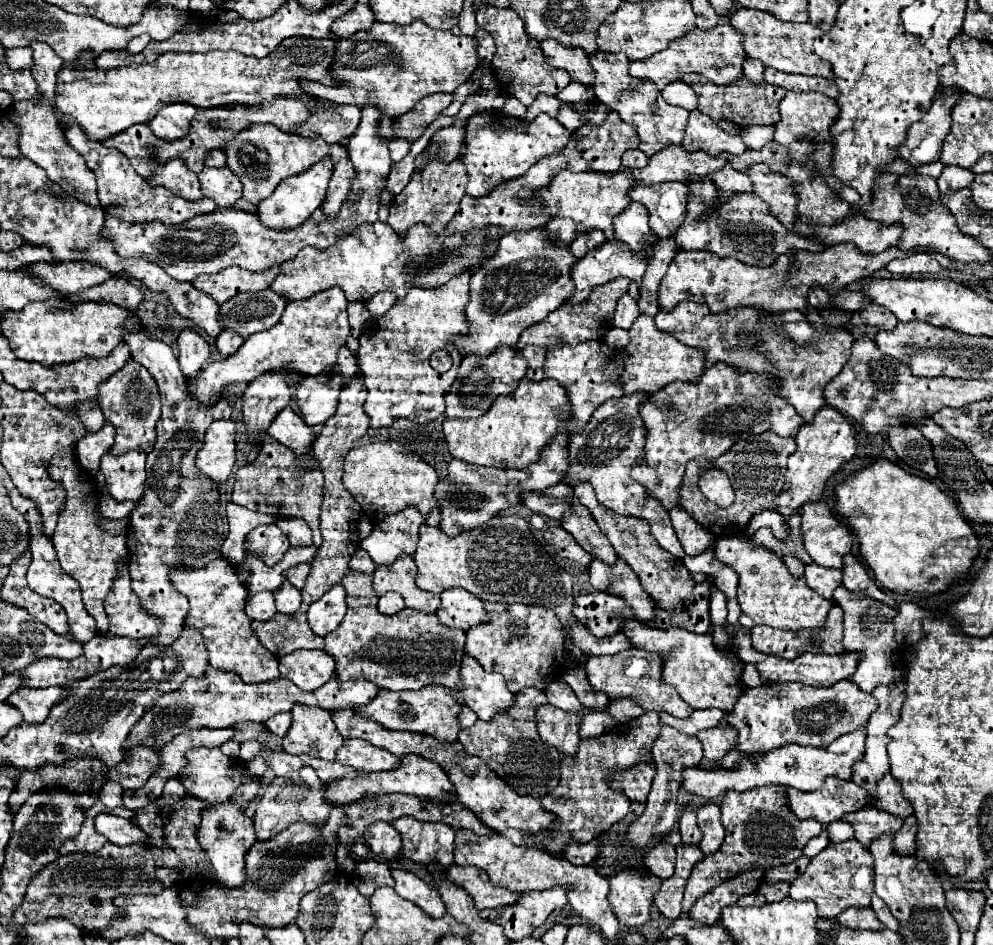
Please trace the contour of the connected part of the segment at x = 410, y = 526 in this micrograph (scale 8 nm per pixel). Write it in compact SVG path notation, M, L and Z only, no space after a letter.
M406 507L400 515L388 515L382 519L372 535L360 543L376 565L390 565L402 555L414 555L418 543L418 527L424 523L422 515L414 507Z

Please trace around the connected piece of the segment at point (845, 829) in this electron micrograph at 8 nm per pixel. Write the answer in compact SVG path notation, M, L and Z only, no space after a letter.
M834 821L830 823L830 827L826 827L828 835L830 835L830 843L842 843L842 841L848 841L852 839L852 827L848 823L842 823L842 821Z

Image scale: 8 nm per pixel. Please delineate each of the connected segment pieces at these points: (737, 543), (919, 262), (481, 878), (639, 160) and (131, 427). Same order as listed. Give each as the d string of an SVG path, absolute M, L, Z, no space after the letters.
M730 535L718 539L716 559L724 565L730 565L740 575L738 603L742 607L742 613L746 613L756 625L768 625L788 631L808 629L810 635L826 627L826 615L830 607L834 607L834 601L812 591L804 579L794 579L776 555L770 555L770 551L762 551L762 547L754 547L748 537Z
M916 253L906 259L894 259L886 265L886 269L894 275L912 275L912 273L940 273L942 267L936 259L930 259L926 253Z
M450 865L450 867L446 867L446 875L450 875L450 879L454 879L454 883L464 887L472 895L478 909L506 907L506 905L514 905L520 899L520 893L494 885L490 881L488 873L478 867Z
M630 149L622 155L622 167L642 169L642 167L646 167L646 163L648 163L648 157L640 149Z
M130 361L114 379L108 379L100 385L100 409L106 421L116 429L114 445L110 447L112 455L122 455L128 451L150 453L156 443L156 421L160 419L160 393L154 377L138 363Z

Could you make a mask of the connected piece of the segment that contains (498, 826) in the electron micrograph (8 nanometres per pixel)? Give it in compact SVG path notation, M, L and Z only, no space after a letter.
M346 707L346 709L334 709L330 711L336 729L348 739L348 737L360 737L370 741L374 747L386 749L398 757L404 757L408 753L420 755L424 759L436 761L450 777L454 783L454 789L458 791L458 801L468 807L470 811L476 813L476 817L496 833L508 837L512 843L522 845L522 839L526 835L538 835L538 831L546 831L546 823L550 823L550 815L542 811L540 801L532 797L520 797L514 793L502 779L498 779L496 771L492 771L482 759L476 755L470 755L460 747L460 743L438 743L436 739L430 739L430 735L414 735L410 731L390 731L382 727L380 723L374 723L374 719L368 719L364 715L358 715L354 711L356 707Z

